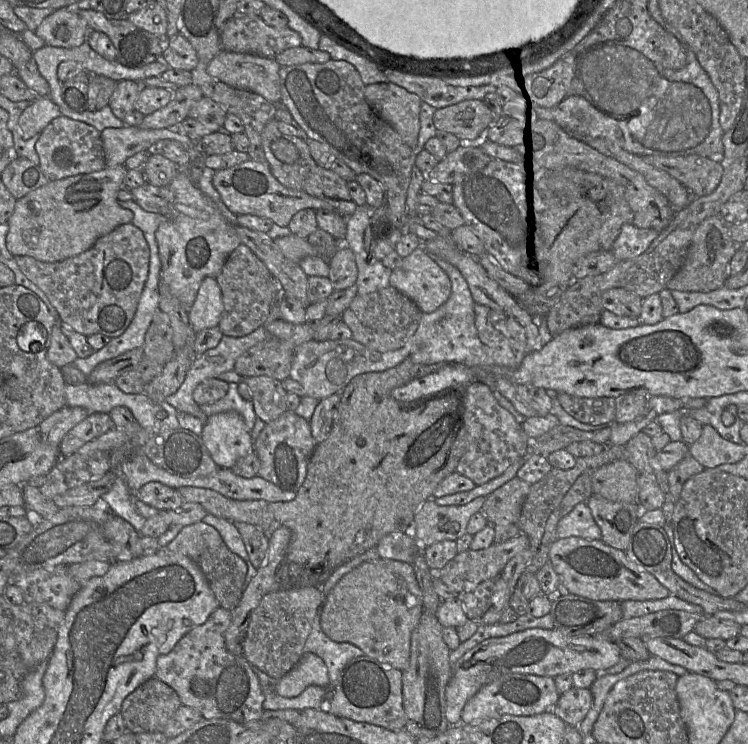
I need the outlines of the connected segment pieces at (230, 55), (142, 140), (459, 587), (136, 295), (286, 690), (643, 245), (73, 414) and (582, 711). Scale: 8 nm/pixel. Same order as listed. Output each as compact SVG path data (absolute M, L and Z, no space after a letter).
M221 50L209 62L207 73L228 86L254 92L272 104L280 104L280 67L272 58Z
M139 127L105 128L100 132L106 167L124 165L127 158L139 153L149 152L152 146L160 140L173 140L181 143L190 152L190 161L195 154L195 143L187 136L181 135L171 129L141 129Z
M521 532L501 544L458 552L442 569L433 572L456 592L471 592L483 581L496 579L509 560L527 548L529 538Z
M128 223L100 237L87 251L58 262L14 256L22 273L48 297L60 319L85 336L120 336L130 325L146 284L150 248L143 232Z
M304 653L298 663L275 683L275 692L285 698L300 695L308 686L317 685L329 689L332 685L328 668L318 655Z
M633 223L621 227L611 252L618 261L629 260L644 253L658 236L659 232L652 228L638 228Z
M64 406L39 425L43 441L60 447L63 437L88 414L89 412L82 407Z
M572 688L560 695L551 712L567 725L578 727L593 704L590 688Z

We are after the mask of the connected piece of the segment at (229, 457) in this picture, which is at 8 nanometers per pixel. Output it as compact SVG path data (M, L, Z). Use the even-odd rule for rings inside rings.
M236 411L207 417L200 436L219 467L231 468L239 459L254 452L252 436Z

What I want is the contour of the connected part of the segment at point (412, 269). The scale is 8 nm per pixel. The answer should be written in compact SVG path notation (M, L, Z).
M422 245L404 257L400 266L392 270L389 283L390 287L396 288L410 298L422 313L431 313L437 310L451 294L451 281L448 275Z

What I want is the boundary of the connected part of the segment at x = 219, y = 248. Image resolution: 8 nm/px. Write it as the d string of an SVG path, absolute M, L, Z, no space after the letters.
M188 166L178 169L168 188L173 193L175 202L208 213L206 219L193 218L185 214L167 218L158 226L155 233L161 262L161 280L188 312L203 279L216 278L229 255L241 244L241 241L234 227L220 214L211 199L191 182Z

